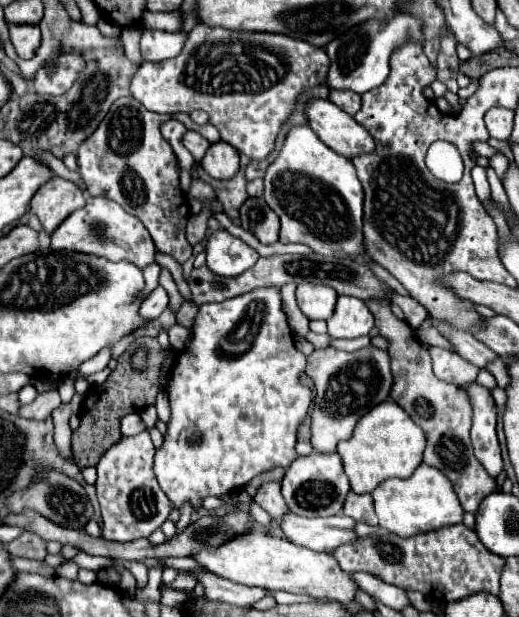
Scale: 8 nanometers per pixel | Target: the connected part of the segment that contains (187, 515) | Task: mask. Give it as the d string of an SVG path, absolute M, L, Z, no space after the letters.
M186 503L180 507L179 512L180 518L176 522L177 532L181 532L186 526L188 526L188 524L190 524L193 508L189 503Z

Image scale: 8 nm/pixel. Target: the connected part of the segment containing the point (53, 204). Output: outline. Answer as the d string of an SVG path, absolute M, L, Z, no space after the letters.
M54 176L54 180L46 182L34 194L30 210L38 216L44 232L52 234L58 224L62 224L74 210L82 208L84 204L84 192L76 184Z

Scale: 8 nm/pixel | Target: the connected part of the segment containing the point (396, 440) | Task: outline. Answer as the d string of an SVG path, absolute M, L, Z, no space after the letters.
M386 400L374 406L362 416L354 428L354 436L338 444L338 454L344 462L344 472L354 492L372 492L378 484L388 478L408 478L422 464L426 436L410 416L394 400Z

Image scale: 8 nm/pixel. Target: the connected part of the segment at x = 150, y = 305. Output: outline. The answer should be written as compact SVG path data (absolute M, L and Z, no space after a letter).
M158 286L154 292L150 292L150 296L148 296L148 300L142 304L140 312L142 312L142 316L154 320L154 318L158 318L158 316L162 314L162 310L164 310L166 306L168 306L168 294L166 294L166 290L164 290L162 286Z

